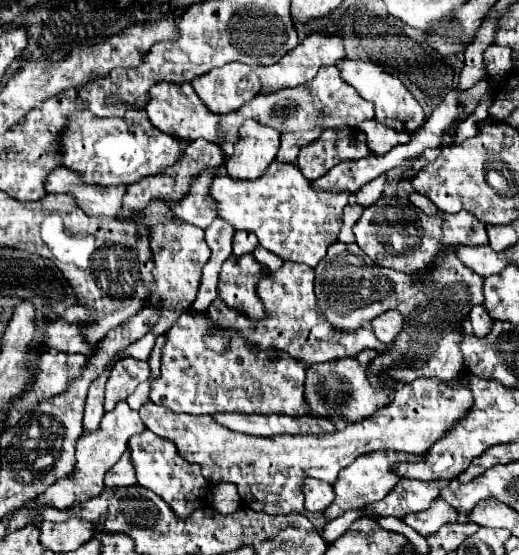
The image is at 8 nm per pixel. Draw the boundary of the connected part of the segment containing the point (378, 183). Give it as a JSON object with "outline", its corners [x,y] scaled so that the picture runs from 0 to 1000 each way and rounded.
{"outline":[[[728,319],[728,323],[713,326],[713,333],[705,333],[701,341],[694,341],[694,344],[686,348],[686,366],[690,366],[690,369],[701,369],[701,373],[717,369],[717,366],[736,351],[740,330],[744,330],[744,319]]]}

